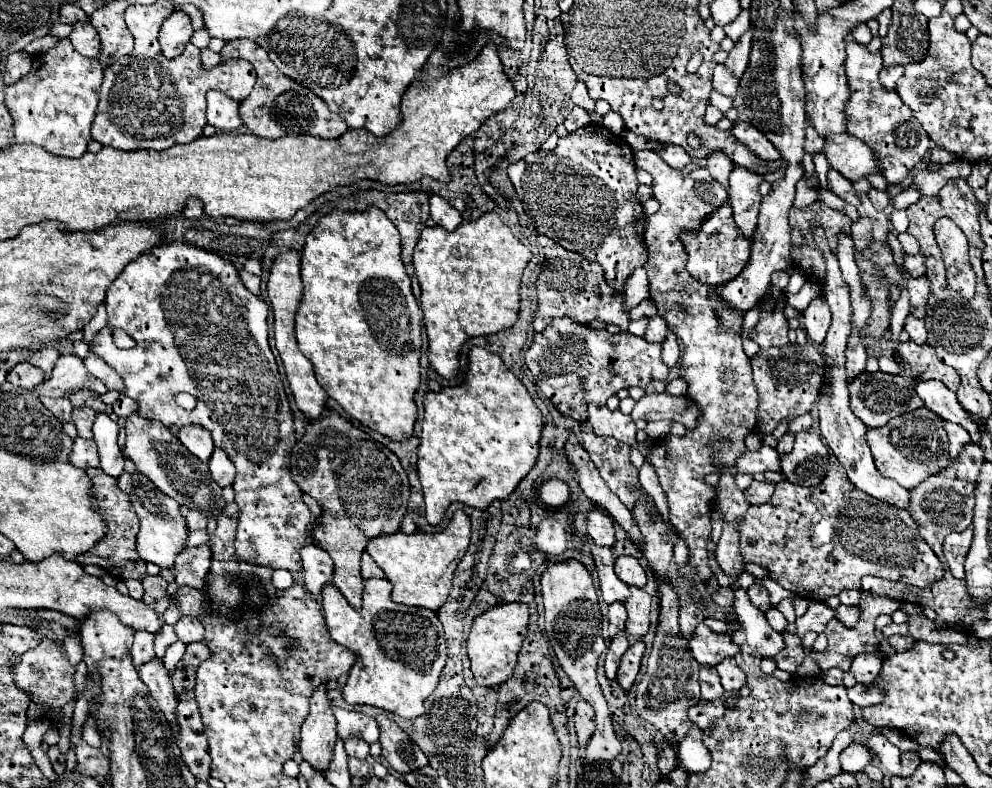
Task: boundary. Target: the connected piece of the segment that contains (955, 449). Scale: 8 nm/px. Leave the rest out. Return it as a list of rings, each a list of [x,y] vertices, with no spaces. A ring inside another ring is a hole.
[[[942,422],[944,424],[944,430],[948,432],[948,438],[950,438],[950,458],[958,458],[964,450],[966,444],[970,444],[970,436],[968,432],[958,426],[958,424],[952,424],[952,422]]]

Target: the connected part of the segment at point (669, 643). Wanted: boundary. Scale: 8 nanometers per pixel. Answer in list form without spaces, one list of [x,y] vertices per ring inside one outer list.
[[[664,580],[662,586],[658,586],[658,590],[660,590],[660,606],[662,606],[660,622],[648,658],[648,672],[644,674],[642,682],[636,686],[636,712],[646,722],[654,724],[668,738],[670,744],[678,744],[692,726],[688,718],[688,708],[698,704],[700,700],[700,686],[698,686],[700,664],[690,654],[688,640],[682,638],[680,634],[680,626],[678,626],[680,600],[672,590],[670,580]]]

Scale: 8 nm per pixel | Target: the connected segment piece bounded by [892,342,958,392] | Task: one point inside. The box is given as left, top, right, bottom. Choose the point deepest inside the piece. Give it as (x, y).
(924, 364)

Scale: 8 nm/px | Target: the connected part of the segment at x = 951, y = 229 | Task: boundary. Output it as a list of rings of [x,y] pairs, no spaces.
[[[948,218],[938,220],[934,224],[934,232],[936,232],[936,242],[942,250],[942,258],[946,264],[948,284],[964,298],[972,298],[976,282],[974,282],[974,272],[966,254],[968,250],[966,236]]]

